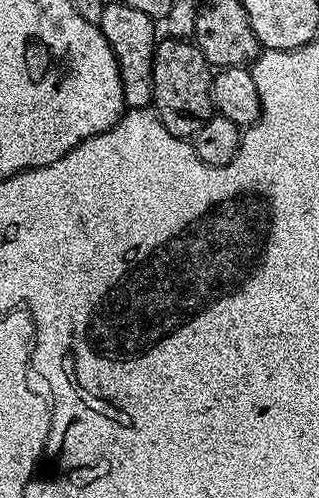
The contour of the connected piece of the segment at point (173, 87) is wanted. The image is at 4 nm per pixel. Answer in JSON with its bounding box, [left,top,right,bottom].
[152,38,215,138]

